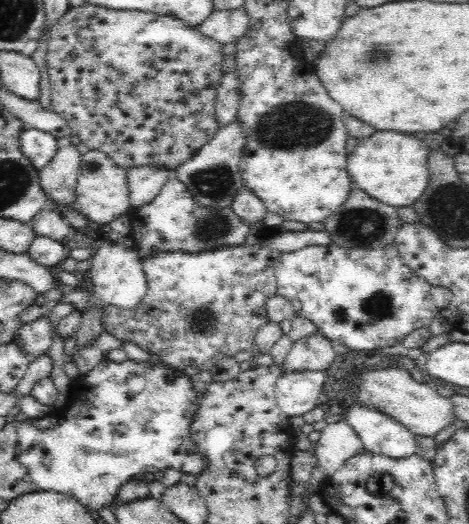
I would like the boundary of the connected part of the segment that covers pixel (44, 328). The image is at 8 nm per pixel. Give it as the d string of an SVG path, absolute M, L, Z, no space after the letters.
M41 314L19 329L20 345L30 359L44 354L52 344L52 326L47 314Z

